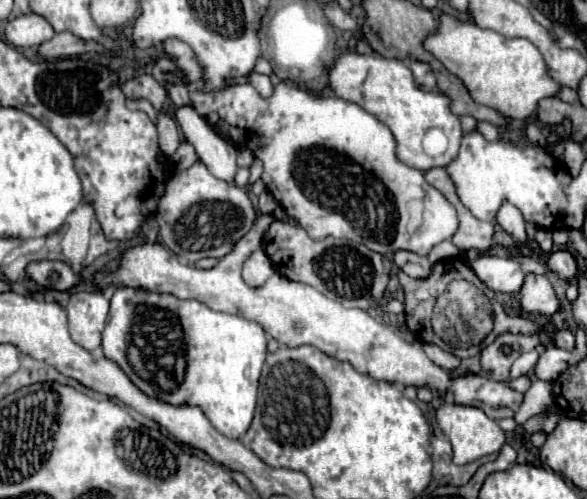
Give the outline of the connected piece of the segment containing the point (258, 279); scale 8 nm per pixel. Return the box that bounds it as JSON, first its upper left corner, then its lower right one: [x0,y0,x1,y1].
[242,249,274,287]

